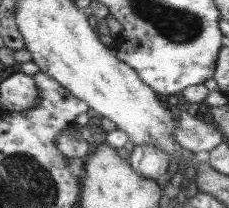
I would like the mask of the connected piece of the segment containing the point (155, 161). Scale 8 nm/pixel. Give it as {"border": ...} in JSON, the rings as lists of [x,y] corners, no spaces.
{"border":[[[135,145],[127,162],[139,177],[158,181],[166,173],[169,158],[156,147]]]}

